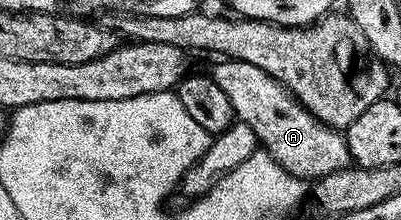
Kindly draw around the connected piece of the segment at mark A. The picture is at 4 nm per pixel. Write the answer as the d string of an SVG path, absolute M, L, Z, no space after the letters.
M222 57L217 62L208 75L220 85L220 93L228 97L237 122L251 126L261 150L269 153L289 175L303 181L317 181L328 173L351 166L345 134L312 117L284 84L268 77L264 69L248 65L248 61Z

